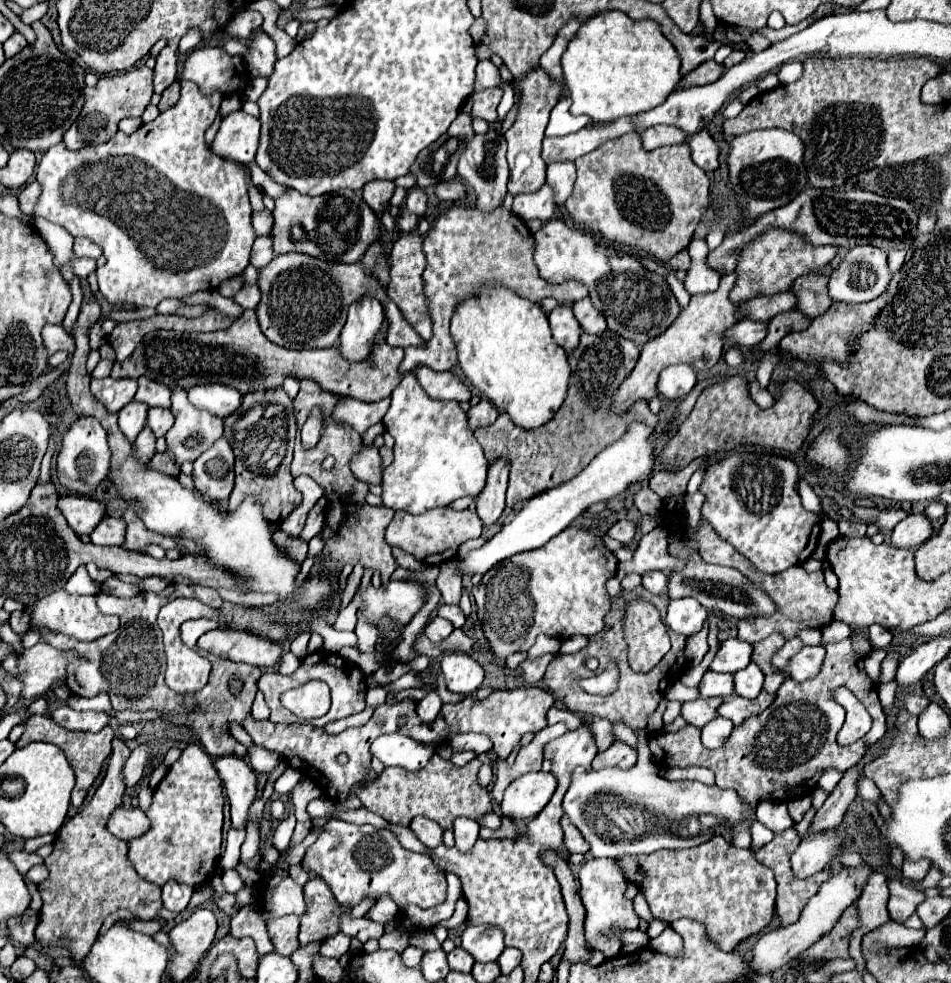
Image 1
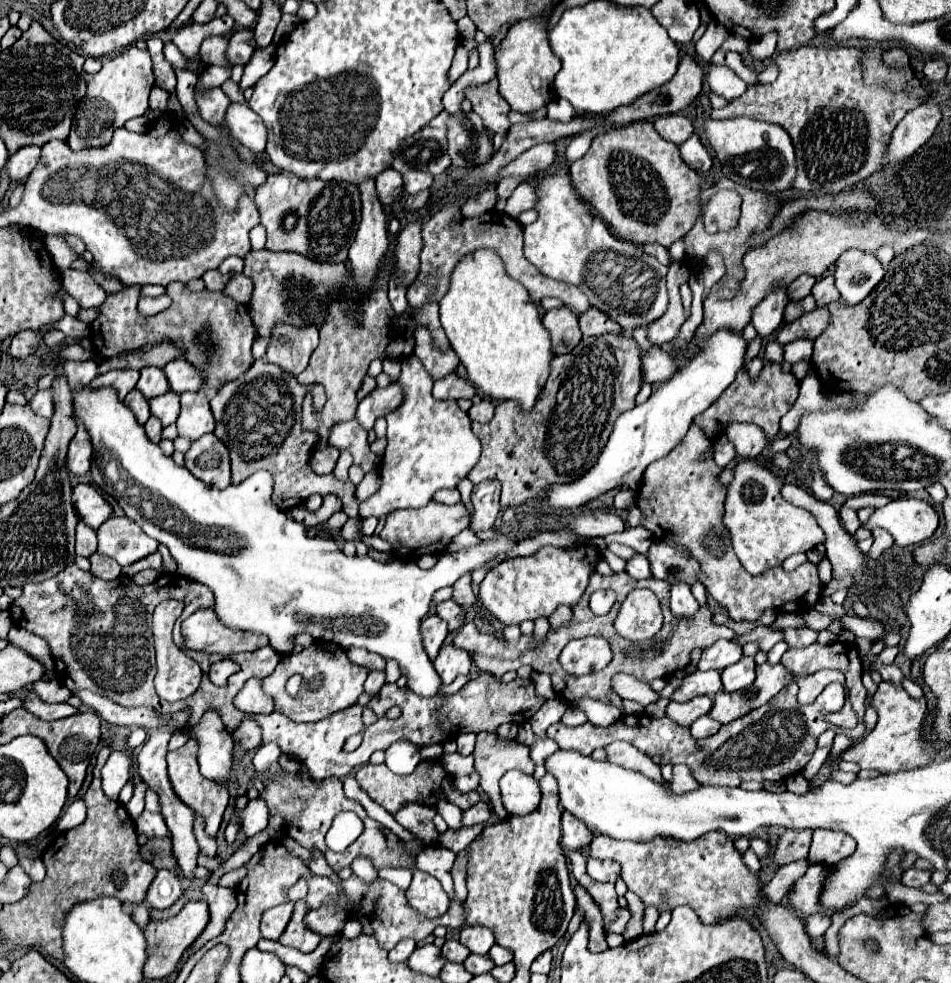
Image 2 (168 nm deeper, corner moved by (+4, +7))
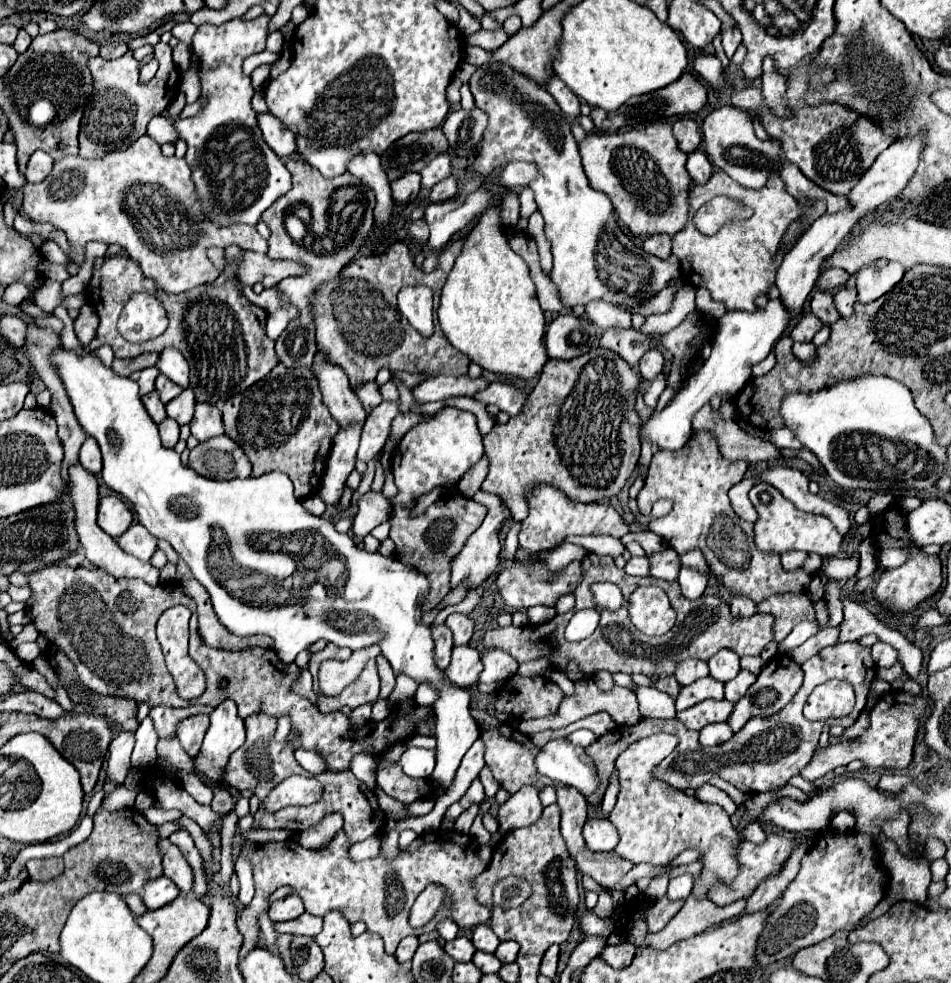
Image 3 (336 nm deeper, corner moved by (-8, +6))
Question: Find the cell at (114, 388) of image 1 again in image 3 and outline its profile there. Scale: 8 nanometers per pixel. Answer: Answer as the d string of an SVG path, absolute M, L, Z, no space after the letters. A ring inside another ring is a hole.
M145 368L145 370L133 372L129 378L131 378L131 380L135 380L135 382L139 384L139 392L141 392L141 396L143 396L143 394L147 394L147 392L151 392L151 390L153 390L157 374L159 374L159 370L157 370L157 368Z

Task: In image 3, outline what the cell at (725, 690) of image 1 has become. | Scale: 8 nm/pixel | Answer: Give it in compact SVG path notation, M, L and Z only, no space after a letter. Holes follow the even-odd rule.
M705 676L705 678L699 678L695 680L693 684L689 686L683 686L679 696L677 696L677 710L687 710L707 698L715 698L715 700L723 700L723 682L711 678L711 676Z

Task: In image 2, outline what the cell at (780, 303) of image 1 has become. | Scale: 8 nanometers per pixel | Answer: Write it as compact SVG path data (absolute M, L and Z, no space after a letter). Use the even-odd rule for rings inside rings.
M801 275L801 277L797 277L797 279L789 285L789 297L791 297L793 301L799 301L799 299L807 297L807 295L811 293L815 281L817 281L817 279L811 277L811 275Z

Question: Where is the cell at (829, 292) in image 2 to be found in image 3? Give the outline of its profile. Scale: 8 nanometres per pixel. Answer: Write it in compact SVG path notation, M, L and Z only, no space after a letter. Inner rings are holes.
M841 286L841 288L833 294L833 300L835 300L837 312L839 312L841 316L851 316L853 304L855 304L855 300L857 300L857 292L855 292L855 288L851 288L851 286Z

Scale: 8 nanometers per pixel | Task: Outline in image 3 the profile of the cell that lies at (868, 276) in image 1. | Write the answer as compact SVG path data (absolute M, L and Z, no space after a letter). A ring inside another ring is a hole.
M889 262L883 268L875 268L873 264L863 266L857 272L857 300L867 304L889 292L905 274L905 268L901 264Z

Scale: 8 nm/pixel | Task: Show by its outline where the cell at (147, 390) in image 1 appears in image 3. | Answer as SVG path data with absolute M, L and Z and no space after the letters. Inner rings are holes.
M157 376L157 382L155 382L155 390L159 392L159 396L161 396L161 402L163 404L167 404L169 400L173 400L175 396L179 396L181 392L183 392L183 388L179 388L179 386L175 386L167 376Z

